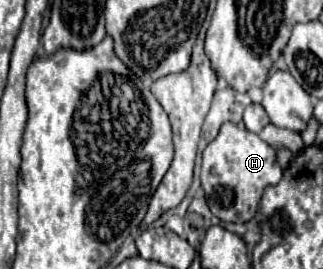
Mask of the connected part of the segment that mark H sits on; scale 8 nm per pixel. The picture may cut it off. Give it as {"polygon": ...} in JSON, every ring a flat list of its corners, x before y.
{"polygon":[[224,123,218,137,204,149,200,177,210,211,222,221,246,223,256,215,264,187,276,185,282,179,282,167,276,161,276,149,256,133,236,123]]}

